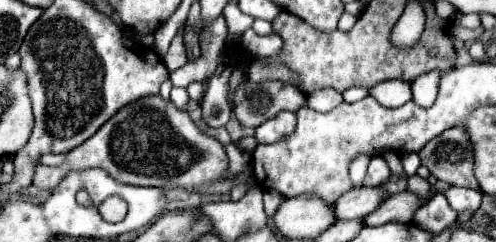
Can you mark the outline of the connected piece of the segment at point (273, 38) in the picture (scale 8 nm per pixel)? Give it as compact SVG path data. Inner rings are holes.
M252 28L242 34L242 44L256 58L276 57L282 51L284 41L280 35L256 35Z

